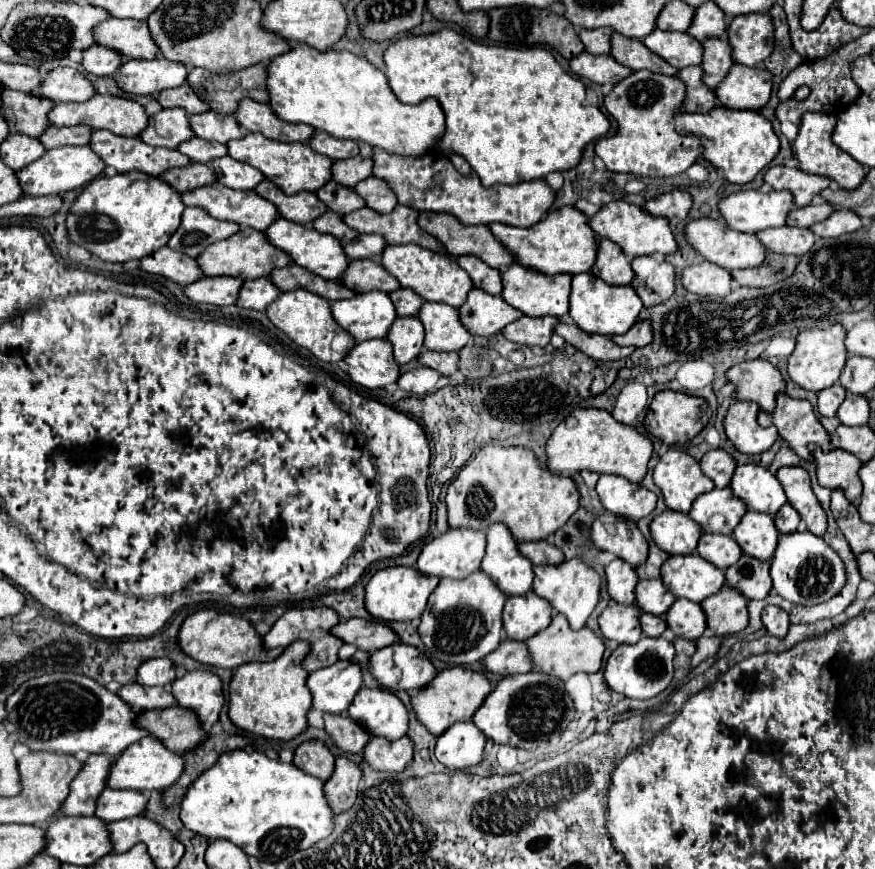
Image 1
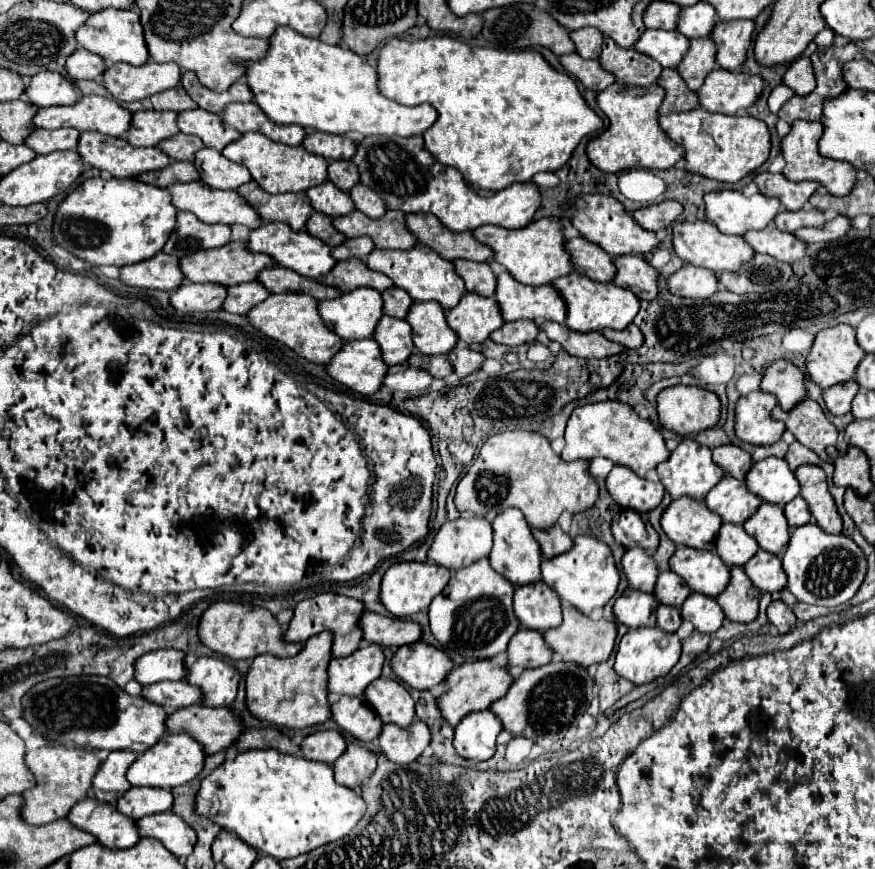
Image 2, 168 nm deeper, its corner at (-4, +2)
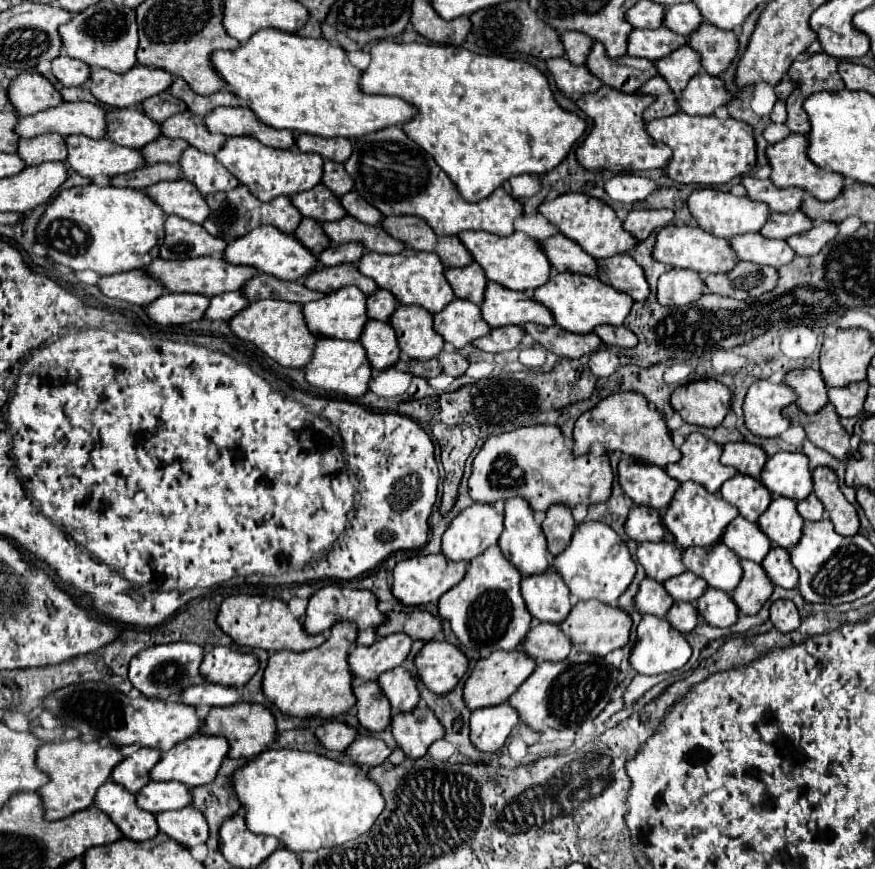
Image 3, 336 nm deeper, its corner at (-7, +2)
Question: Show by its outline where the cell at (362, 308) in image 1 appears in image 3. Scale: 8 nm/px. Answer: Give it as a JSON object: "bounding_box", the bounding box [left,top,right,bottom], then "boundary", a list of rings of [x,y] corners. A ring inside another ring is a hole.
{"bounding_box":[302,286,368,340],"boundary":[[[346,286],[316,302],[308,302],[306,306],[302,306],[302,314],[312,334],[326,336],[326,338],[338,338],[338,340],[358,340],[364,324],[368,322],[366,296],[356,286]]]}

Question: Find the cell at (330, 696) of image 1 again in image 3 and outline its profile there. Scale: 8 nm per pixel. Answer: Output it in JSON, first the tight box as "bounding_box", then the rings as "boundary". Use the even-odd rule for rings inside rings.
{"bounding_box":[350,634,412,680],"boundary":[[[390,634],[372,646],[356,646],[350,652],[350,668],[354,678],[376,680],[382,672],[400,666],[412,650],[408,634]]]}

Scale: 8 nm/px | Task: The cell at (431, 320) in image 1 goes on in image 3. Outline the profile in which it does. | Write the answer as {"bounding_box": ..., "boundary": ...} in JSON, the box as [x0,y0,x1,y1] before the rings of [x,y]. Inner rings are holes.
{"bounding_box":[390,306,444,358],"boundary":[[[398,306],[390,316],[390,326],[398,334],[398,348],[408,358],[436,358],[444,346],[440,334],[432,328],[432,316],[420,306]]]}

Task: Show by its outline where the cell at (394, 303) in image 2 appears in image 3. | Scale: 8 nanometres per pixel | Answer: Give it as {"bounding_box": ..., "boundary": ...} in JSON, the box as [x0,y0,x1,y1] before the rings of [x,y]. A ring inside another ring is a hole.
{"bounding_box":[366,290,398,322],"boundary":[[[376,290],[372,296],[368,296],[366,300],[366,314],[368,318],[372,320],[380,320],[380,322],[386,322],[390,318],[390,314],[396,310],[398,302],[396,298],[386,292],[386,290]]]}

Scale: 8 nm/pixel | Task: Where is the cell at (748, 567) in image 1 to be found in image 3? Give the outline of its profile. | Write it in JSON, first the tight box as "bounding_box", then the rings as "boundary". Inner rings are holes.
{"bounding_box":[762,546,798,588],"boundary":[[[772,546],[768,556],[762,560],[762,566],[772,580],[772,584],[782,588],[796,588],[798,584],[798,570],[790,562],[790,552],[780,546]]]}

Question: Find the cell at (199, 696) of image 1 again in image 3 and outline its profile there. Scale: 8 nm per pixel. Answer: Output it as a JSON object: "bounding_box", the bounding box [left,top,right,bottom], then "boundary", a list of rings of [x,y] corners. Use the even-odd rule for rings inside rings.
{"bounding_box":[200,646,260,688],"boundary":[[[218,646],[214,648],[212,652],[208,652],[204,656],[204,662],[202,662],[202,668],[200,672],[214,684],[222,684],[222,686],[234,686],[234,688],[240,688],[244,686],[260,668],[260,660],[250,654],[250,652],[240,652],[238,648],[232,648],[232,646]]]}

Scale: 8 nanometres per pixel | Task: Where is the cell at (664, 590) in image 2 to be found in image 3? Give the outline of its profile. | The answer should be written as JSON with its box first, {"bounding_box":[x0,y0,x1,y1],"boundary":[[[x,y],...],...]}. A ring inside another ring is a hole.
{"bounding_box":[664,572,708,604],"boundary":[[[684,572],[680,576],[674,576],[674,578],[666,580],[664,588],[668,590],[668,594],[676,602],[692,602],[694,604],[704,594],[704,590],[708,588],[708,584],[702,578],[698,578],[696,574]]]}

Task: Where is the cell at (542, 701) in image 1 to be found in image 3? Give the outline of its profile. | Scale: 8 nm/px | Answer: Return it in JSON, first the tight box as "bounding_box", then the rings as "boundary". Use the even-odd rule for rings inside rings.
{"bounding_box":[510,652,618,732],"boundary":[[[572,652],[562,662],[542,662],[530,674],[530,678],[512,694],[510,704],[518,710],[522,722],[532,726],[534,730],[544,732],[546,728],[572,728],[580,726],[580,720],[586,722],[592,714],[594,718],[604,710],[610,702],[610,676],[612,676],[612,692],[618,686],[618,670],[608,666],[602,656],[578,654]]]}

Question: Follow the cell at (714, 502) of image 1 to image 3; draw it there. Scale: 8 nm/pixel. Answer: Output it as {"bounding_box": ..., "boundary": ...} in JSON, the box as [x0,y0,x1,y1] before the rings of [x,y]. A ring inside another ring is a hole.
{"bounding_box":[720,474,772,522],"boundary":[[[742,474],[730,478],[720,492],[722,498],[736,506],[740,514],[750,522],[756,522],[772,502],[772,494],[770,490],[766,490],[766,486],[762,486],[762,482]]]}

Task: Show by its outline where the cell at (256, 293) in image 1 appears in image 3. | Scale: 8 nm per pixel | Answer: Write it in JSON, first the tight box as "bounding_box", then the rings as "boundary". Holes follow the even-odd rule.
{"bounding_box":[204,292,246,320],"boundary":[[[228,292],[228,294],[220,294],[214,296],[210,300],[210,306],[206,308],[204,318],[206,320],[230,320],[232,316],[236,316],[244,306],[246,306],[246,298],[240,292]]]}

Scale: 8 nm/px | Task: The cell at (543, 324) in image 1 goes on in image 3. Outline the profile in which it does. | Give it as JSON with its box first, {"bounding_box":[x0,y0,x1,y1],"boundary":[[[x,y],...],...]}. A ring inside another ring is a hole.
{"bounding_box":[472,326,524,352],"boundary":[[[502,326],[502,328],[494,328],[490,330],[488,336],[482,336],[478,340],[474,340],[472,344],[484,352],[508,352],[508,350],[514,350],[520,340],[522,340],[524,332],[520,326]]]}

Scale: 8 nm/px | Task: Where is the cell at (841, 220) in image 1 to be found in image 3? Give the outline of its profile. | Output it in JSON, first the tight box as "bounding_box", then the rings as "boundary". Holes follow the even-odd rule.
{"bounding_box":[786,222,838,256],"boundary":[[[820,222],[808,232],[802,232],[798,236],[790,236],[786,242],[796,252],[796,256],[814,256],[826,242],[830,242],[838,232],[838,226],[832,222]]]}

